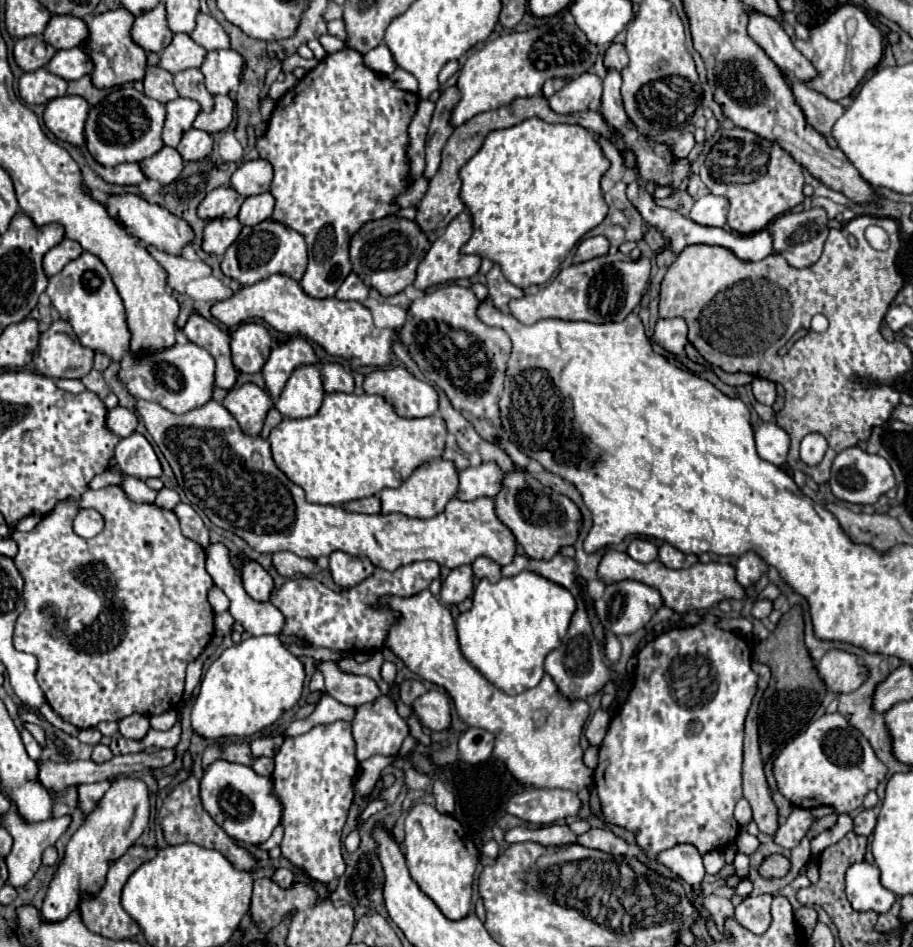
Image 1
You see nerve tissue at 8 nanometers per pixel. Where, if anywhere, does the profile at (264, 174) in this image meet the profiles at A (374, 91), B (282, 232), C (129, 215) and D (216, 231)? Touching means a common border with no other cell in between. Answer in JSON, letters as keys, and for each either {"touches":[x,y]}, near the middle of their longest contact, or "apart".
{"A":{"touches":[272,170]},"B":"apart","C":"apart","D":"apart"}

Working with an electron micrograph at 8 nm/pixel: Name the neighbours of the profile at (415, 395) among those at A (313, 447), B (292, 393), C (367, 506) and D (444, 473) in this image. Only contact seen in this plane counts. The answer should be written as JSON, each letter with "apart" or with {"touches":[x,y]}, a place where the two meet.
{"A":{"touches":[394,409]},"B":"apart","C":"apart","D":"apart"}

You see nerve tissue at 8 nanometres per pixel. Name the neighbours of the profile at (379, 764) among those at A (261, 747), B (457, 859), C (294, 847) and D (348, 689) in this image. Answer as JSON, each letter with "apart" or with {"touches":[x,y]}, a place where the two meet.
{"A":"apart","B":"apart","C":{"touches":[355,779]},"D":"apart"}

